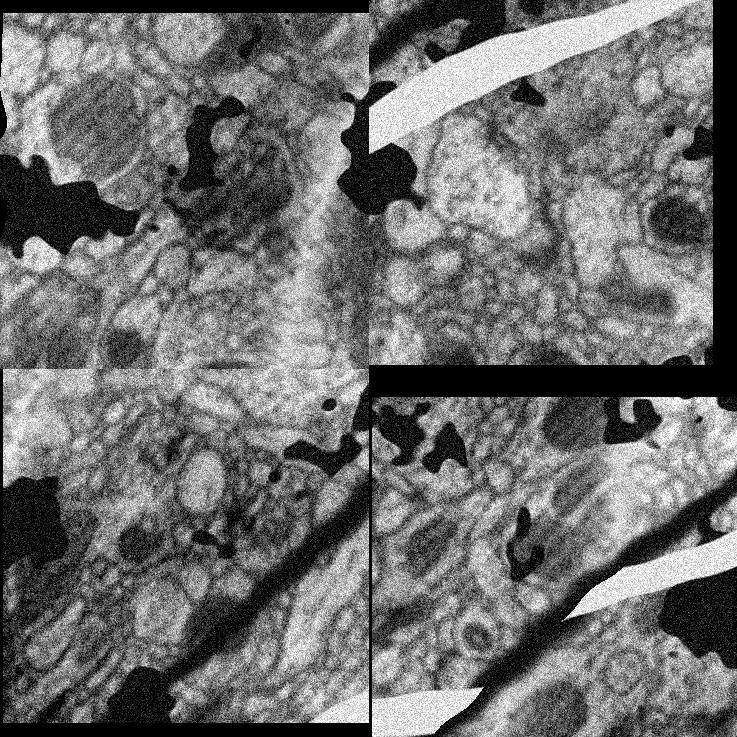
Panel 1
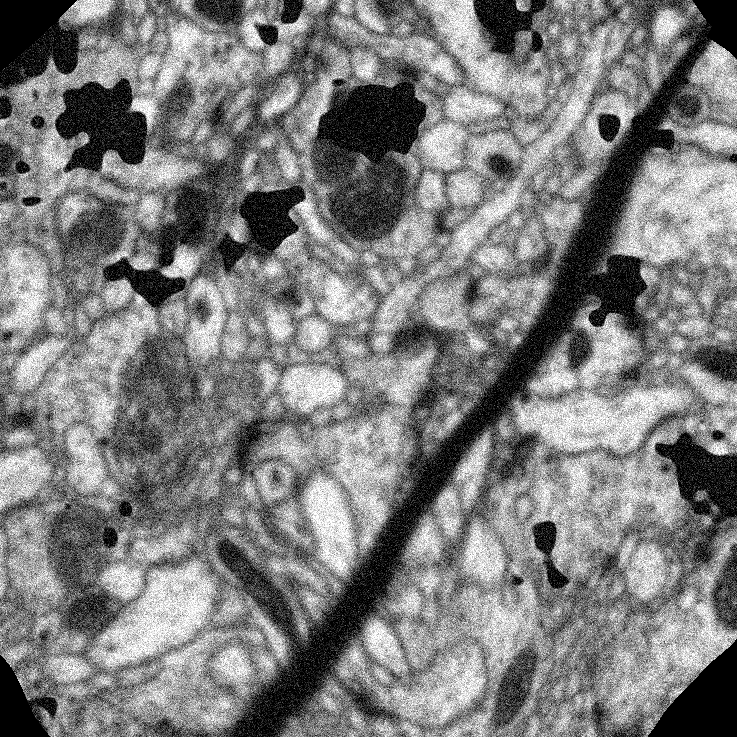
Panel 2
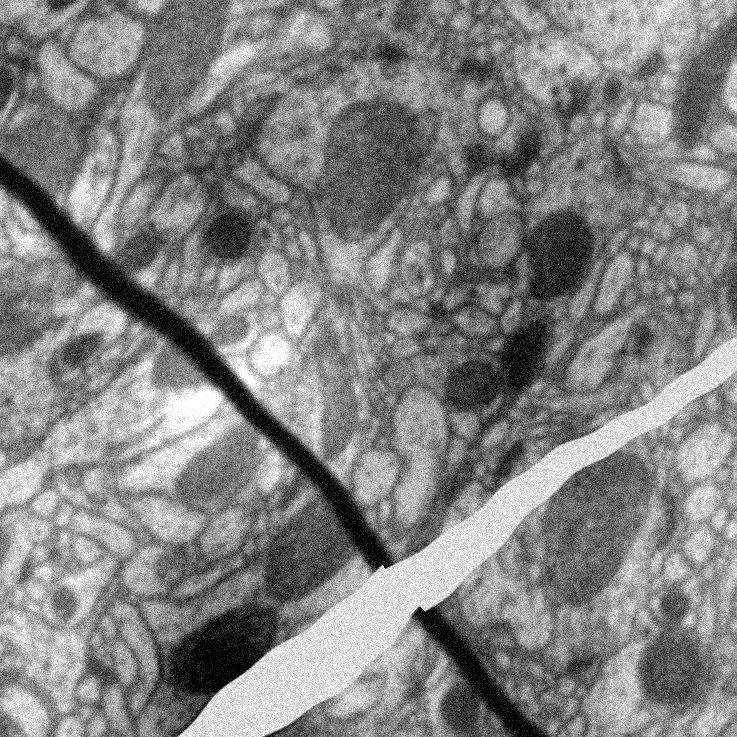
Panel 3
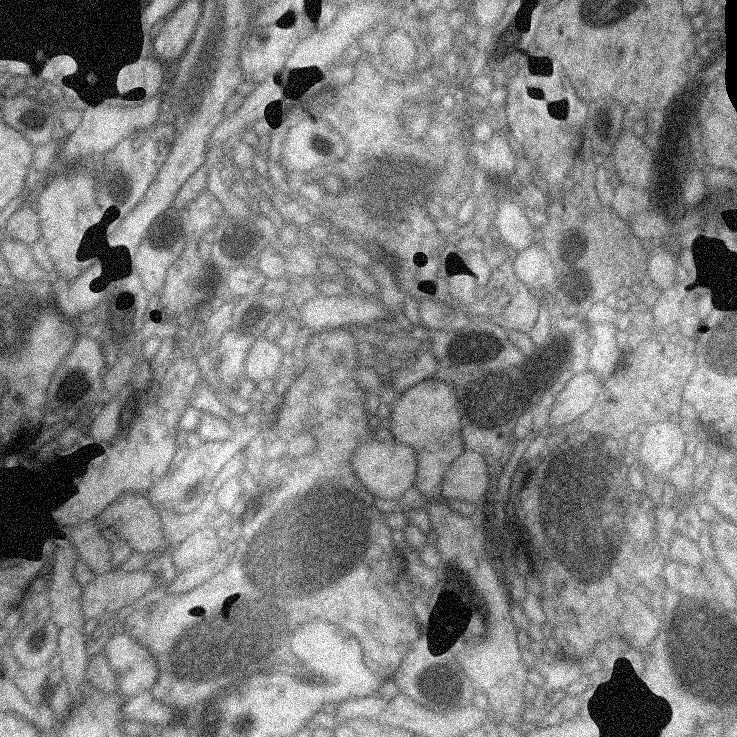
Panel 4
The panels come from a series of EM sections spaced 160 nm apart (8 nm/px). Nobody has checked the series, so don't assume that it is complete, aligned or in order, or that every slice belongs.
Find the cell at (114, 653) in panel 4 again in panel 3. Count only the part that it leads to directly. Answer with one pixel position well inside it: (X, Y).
(130, 630)

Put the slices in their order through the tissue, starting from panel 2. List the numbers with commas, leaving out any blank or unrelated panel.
2, 1, 3, 4

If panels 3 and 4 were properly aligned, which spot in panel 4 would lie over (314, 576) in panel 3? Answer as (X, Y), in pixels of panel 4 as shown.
(303, 586)

